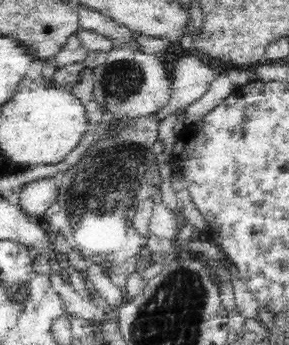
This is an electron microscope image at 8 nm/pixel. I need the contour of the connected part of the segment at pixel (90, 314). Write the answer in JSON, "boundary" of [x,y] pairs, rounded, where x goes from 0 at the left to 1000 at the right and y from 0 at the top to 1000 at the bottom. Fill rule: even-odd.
{"boundary":[[[187,768],[173,780],[173,809],[180,809],[180,832],[187,843],[221,867],[221,890],[228,890],[228,907],[242,913],[263,913],[277,925],[298,925],[298,930],[318,930],[325,942],[353,948],[353,936],[367,930],[367,913],[353,907],[346,890],[332,890],[318,878],[318,867],[304,867],[298,855],[277,855],[235,814],[228,814],[228,797]]]}

